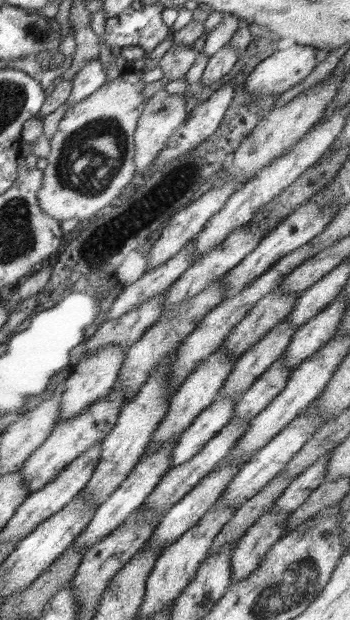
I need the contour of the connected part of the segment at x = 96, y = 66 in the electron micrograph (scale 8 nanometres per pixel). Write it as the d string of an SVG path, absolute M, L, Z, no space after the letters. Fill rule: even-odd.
M97 59L87 63L85 67L77 72L72 80L72 91L67 100L69 107L81 102L104 85L107 81L107 75L104 70L105 65Z

